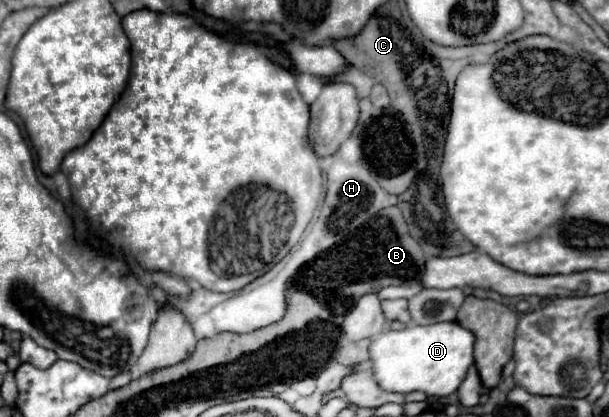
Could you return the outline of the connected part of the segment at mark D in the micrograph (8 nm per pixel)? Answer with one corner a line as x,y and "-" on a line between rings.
436,323
436,325
426,325
426,327
410,325
400,331
392,331
392,329
384,331
370,341
368,353
370,353
374,379
384,391
396,391
396,393
422,391
428,397
446,397
446,395
454,393
460,387
460,383
464,381
468,367
474,363
472,333
468,333
468,329
464,329
456,323

